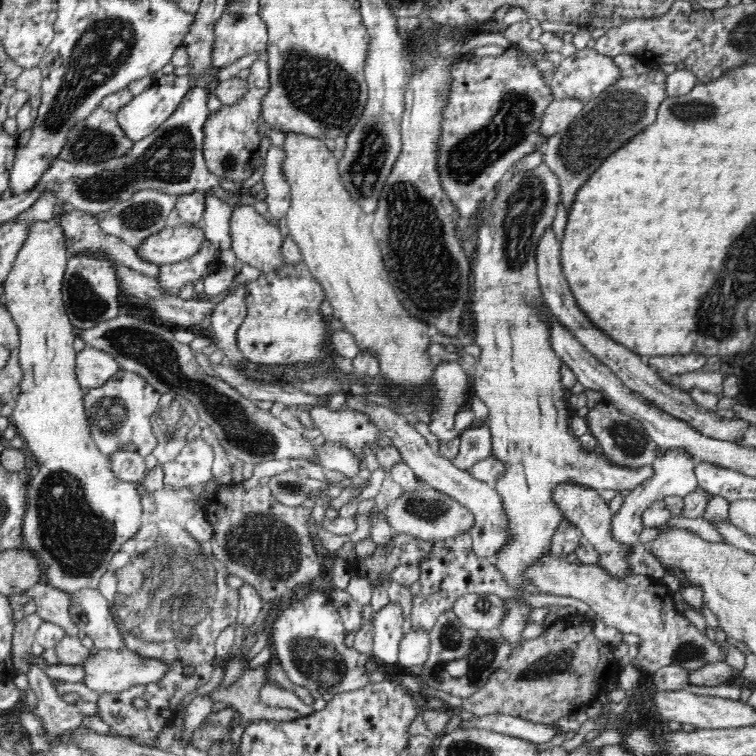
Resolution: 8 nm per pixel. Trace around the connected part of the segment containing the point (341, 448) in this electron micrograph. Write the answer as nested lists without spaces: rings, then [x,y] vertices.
[[[325,441],[323,446],[317,450],[317,458],[324,470],[337,470],[345,478],[357,478],[360,468],[360,460],[350,449],[338,441]]]

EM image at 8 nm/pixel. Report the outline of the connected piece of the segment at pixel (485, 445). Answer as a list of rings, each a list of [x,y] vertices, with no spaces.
[[[487,424],[466,429],[460,437],[459,453],[451,461],[456,468],[468,471],[480,460],[492,455],[492,435]]]

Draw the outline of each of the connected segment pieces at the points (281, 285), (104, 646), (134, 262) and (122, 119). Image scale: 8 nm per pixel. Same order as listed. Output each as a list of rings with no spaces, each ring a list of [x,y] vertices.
[[[304,262],[298,264],[285,264],[278,272],[260,274],[258,280],[246,283],[246,307],[248,314],[244,322],[238,327],[237,347],[241,350],[244,358],[248,361],[265,365],[297,364],[298,362],[318,362],[325,354],[328,330],[327,319],[323,317],[319,309],[326,300],[326,294],[318,281],[309,272]]]
[[[82,589],[69,594],[69,615],[81,636],[89,636],[101,650],[124,648],[112,608],[100,589]]]
[[[71,208],[64,213],[64,216],[61,216],[60,225],[62,225],[62,229],[64,229],[69,258],[88,250],[95,250],[95,252],[104,252],[108,254],[114,261],[118,262],[118,264],[130,268],[130,270],[142,273],[156,280],[160,278],[160,267],[158,265],[141,260],[141,258],[137,256],[136,250],[132,249],[124,240],[104,233],[102,227],[100,227],[100,221],[98,221],[98,218],[94,217],[94,215]]]
[[[213,68],[213,71],[198,77],[191,76],[191,74],[183,76],[159,74],[149,89],[133,96],[127,105],[115,113],[115,121],[118,122],[124,134],[135,143],[137,140],[152,134],[174,112],[174,109],[178,108],[178,104],[184,98],[187,90],[190,90],[194,85],[211,89],[215,85],[214,71]]]

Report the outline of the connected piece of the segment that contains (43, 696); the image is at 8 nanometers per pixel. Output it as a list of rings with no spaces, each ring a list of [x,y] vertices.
[[[30,666],[27,672],[29,687],[35,692],[35,706],[32,714],[42,720],[46,737],[52,745],[57,744],[57,738],[68,730],[74,730],[82,725],[85,717],[75,705],[66,703],[52,687],[52,680],[37,666]]]

